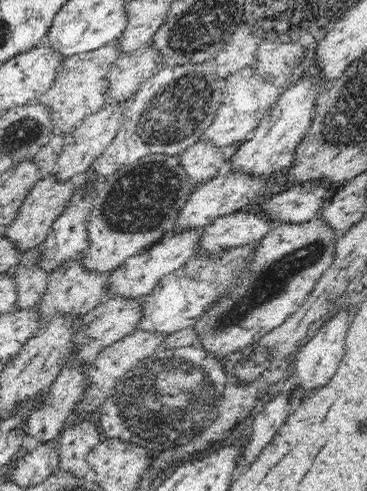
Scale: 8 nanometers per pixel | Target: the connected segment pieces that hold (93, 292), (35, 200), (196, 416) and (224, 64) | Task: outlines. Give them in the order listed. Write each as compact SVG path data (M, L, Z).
M83 255L79 257L80 259L63 262L49 273L46 292L44 292L44 295L37 304L41 323L49 320L55 314L58 314L58 312L67 314L67 316L85 318L88 312L109 298L106 292L108 292L110 272L100 273L90 270L84 265L84 261L82 261Z
M55 172L43 174L25 198L18 216L6 225L4 235L12 239L16 247L24 252L32 247L40 246L48 238L52 224L64 212L76 188L77 186L72 184L70 179L58 179Z
M186 346L184 348L161 347L160 352L137 363L118 382L115 392L98 408L101 412L100 426L102 436L116 437L124 441L136 441L148 450L154 448L162 451L186 444L198 432L202 432L213 420L216 420L220 408L221 396L224 393L228 373L225 371L223 356L215 355L203 346Z
M242 22L236 28L236 34L232 34L230 44L224 45L214 57L216 73L224 80L232 73L238 72L242 67L250 65L253 67L257 62L258 44L253 28L250 24Z

